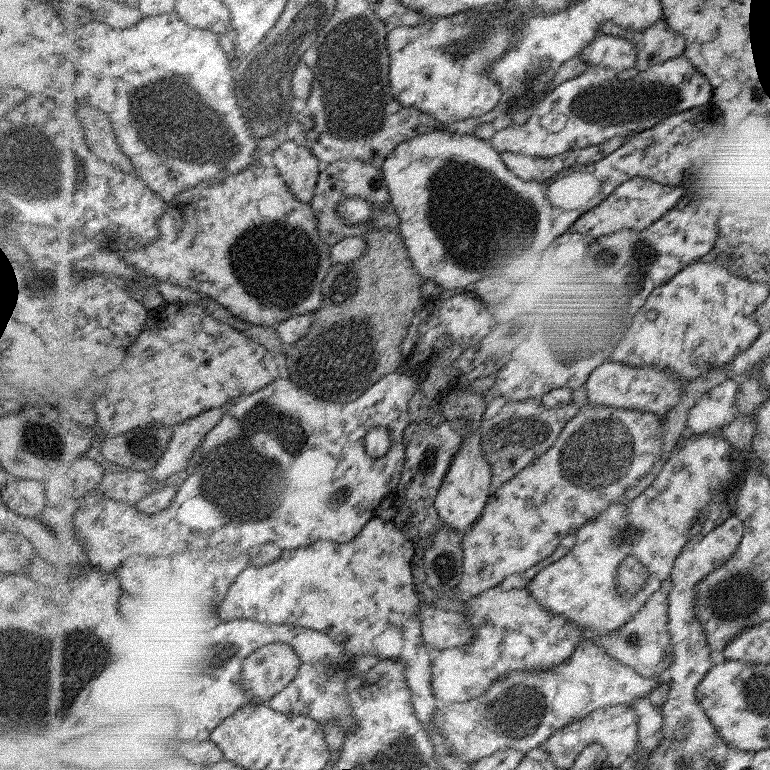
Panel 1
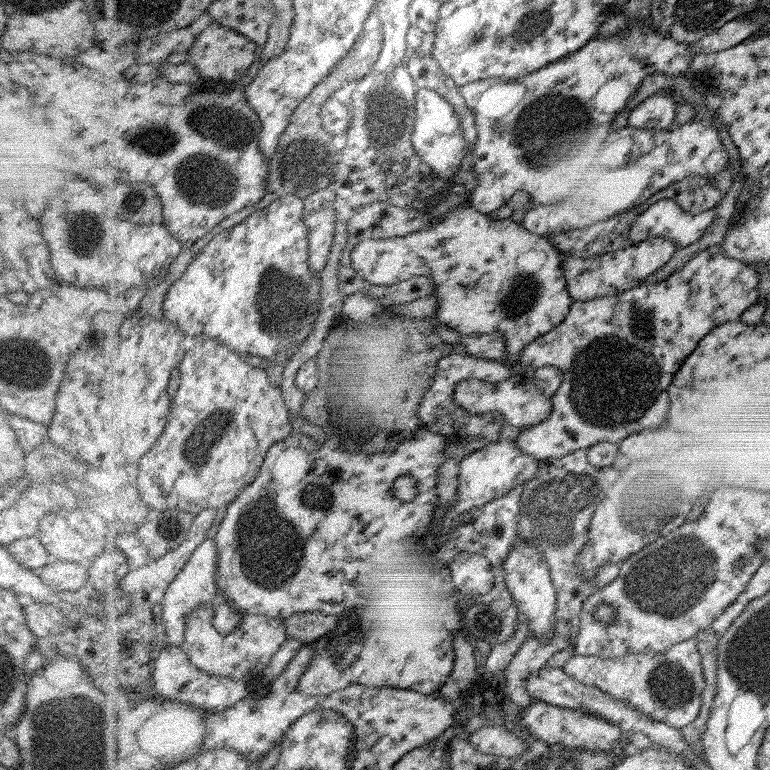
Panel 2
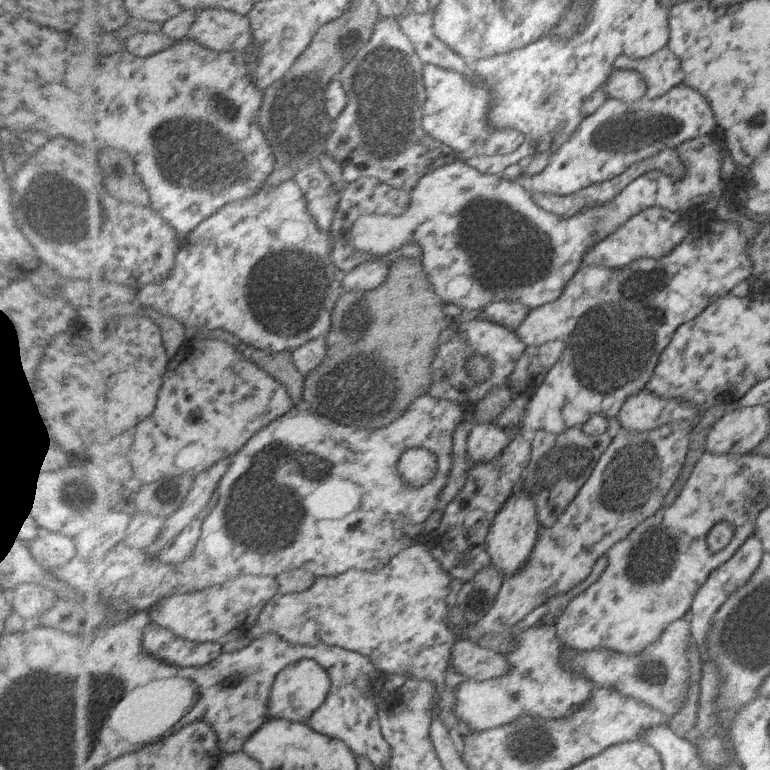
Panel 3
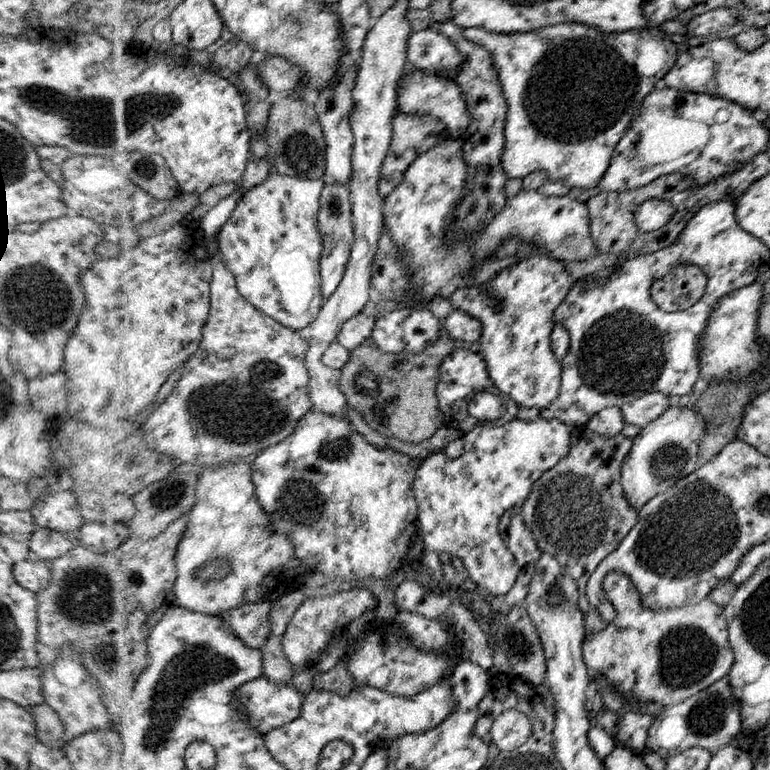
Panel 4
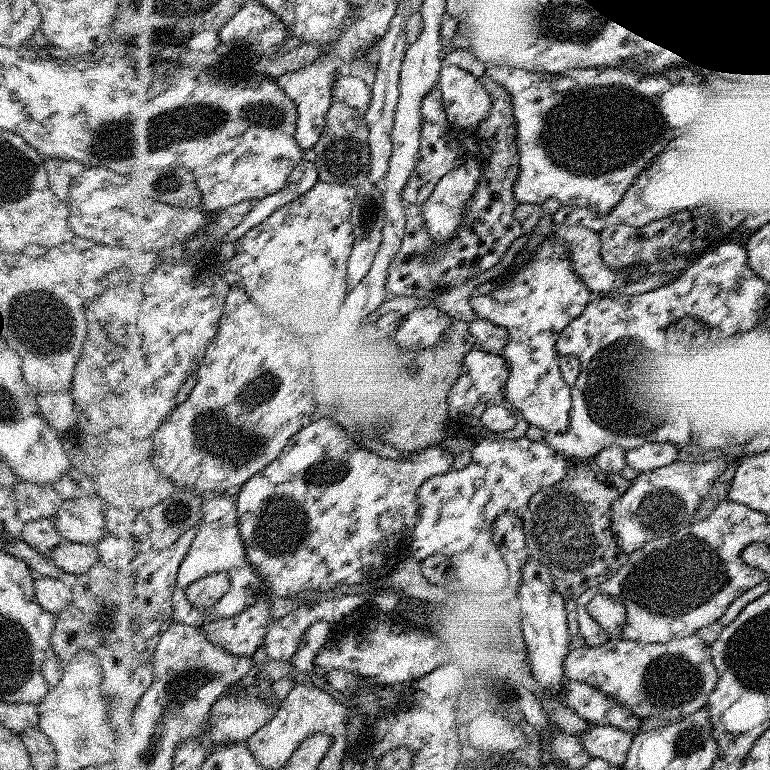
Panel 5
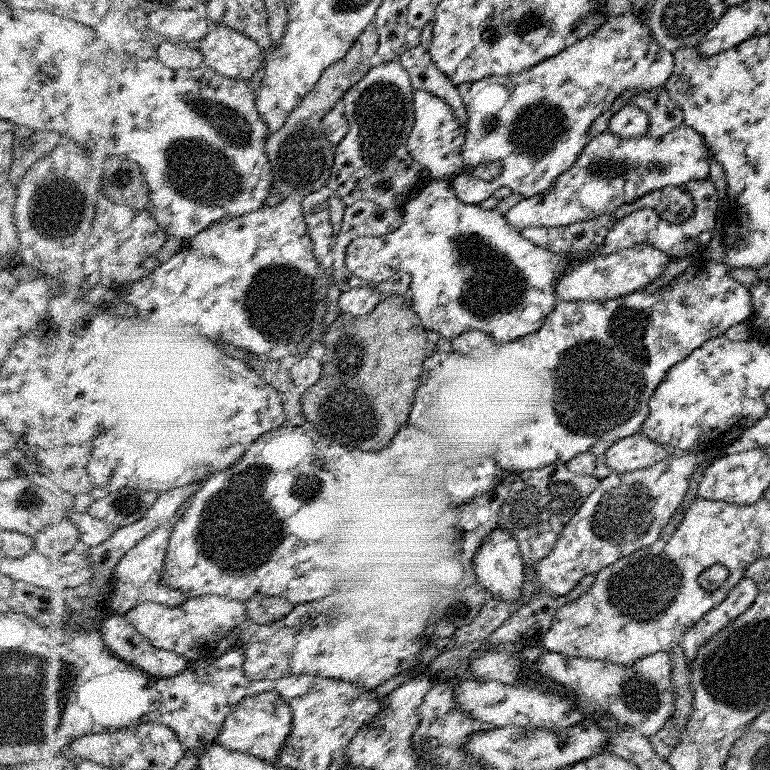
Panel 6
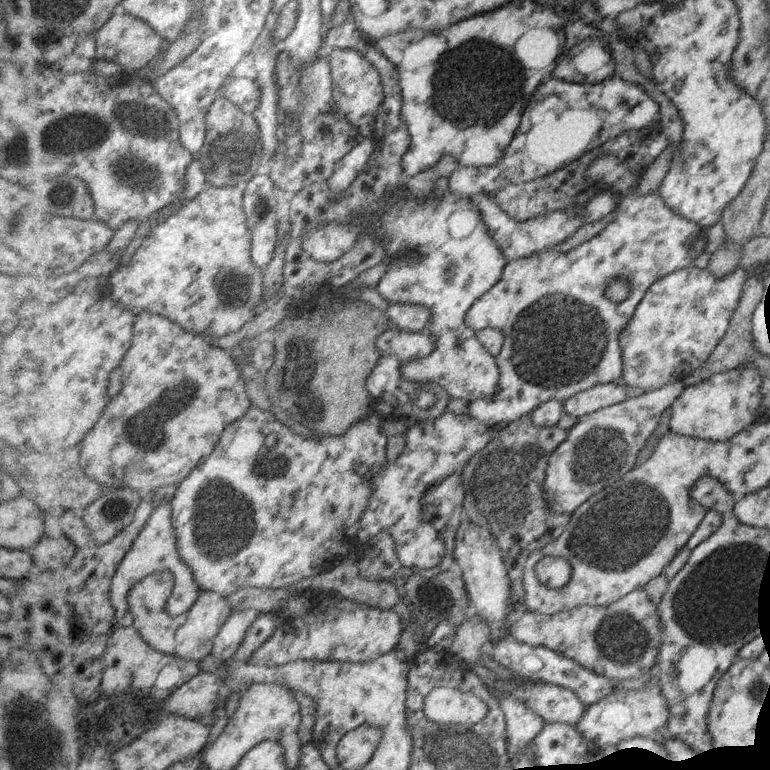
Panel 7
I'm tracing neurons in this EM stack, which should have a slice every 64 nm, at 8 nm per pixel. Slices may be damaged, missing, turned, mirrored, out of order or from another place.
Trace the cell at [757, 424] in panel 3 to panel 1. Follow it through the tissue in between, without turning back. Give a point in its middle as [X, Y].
[719, 408]

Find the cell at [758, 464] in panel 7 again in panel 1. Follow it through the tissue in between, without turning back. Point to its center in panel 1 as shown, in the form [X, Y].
[703, 481]

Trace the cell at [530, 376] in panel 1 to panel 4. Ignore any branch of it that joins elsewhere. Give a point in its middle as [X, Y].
[622, 347]

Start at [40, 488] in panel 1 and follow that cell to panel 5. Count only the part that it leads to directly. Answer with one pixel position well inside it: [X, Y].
[76, 559]

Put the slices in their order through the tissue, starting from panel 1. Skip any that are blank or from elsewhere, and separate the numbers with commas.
1, 3, 6, 2, 7, 5, 4

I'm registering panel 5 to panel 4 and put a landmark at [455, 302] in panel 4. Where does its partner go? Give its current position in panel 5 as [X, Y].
[477, 306]

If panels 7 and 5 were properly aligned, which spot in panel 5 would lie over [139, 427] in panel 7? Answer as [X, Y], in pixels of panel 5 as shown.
[211, 425]

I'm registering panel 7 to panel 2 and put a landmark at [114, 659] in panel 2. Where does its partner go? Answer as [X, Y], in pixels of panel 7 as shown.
[68, 643]

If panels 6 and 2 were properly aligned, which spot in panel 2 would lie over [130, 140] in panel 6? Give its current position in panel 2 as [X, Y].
[135, 162]

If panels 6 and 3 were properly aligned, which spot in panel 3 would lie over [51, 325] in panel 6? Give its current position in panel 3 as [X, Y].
[82, 321]

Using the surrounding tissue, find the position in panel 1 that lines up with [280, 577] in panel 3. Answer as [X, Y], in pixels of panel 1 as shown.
[252, 553]

